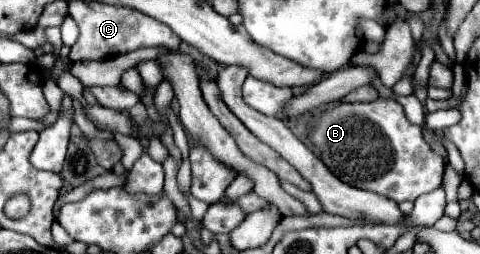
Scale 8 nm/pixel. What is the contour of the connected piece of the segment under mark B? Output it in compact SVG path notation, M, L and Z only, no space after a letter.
M377 99L371 103L339 103L337 107L319 111L319 115L313 117L307 135L311 145L319 151L321 161L335 177L339 177L347 185L385 195L397 203L415 201L419 195L437 189L443 181L445 161L429 149L429 145L423 141L421 127L413 125L405 115L403 105L393 99Z

